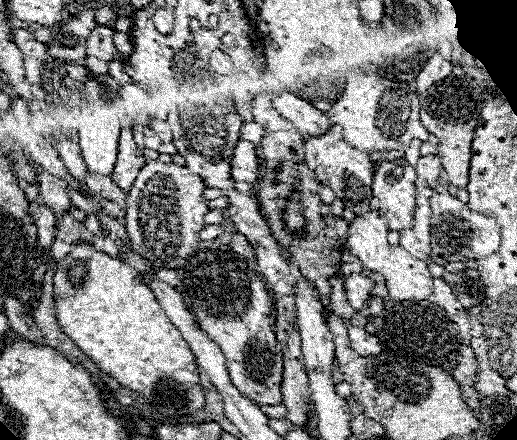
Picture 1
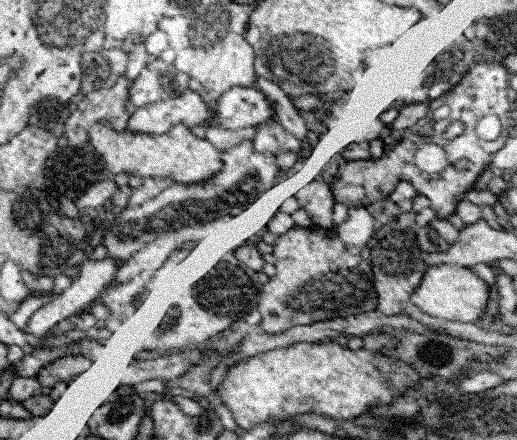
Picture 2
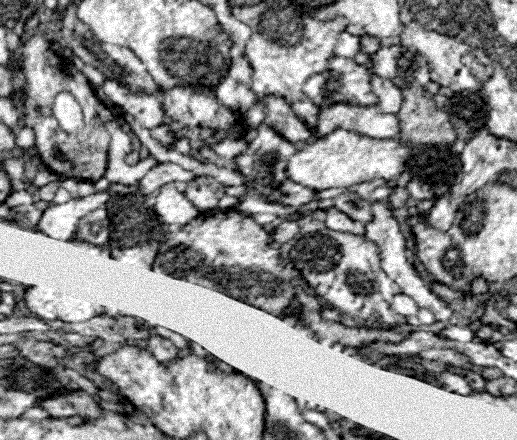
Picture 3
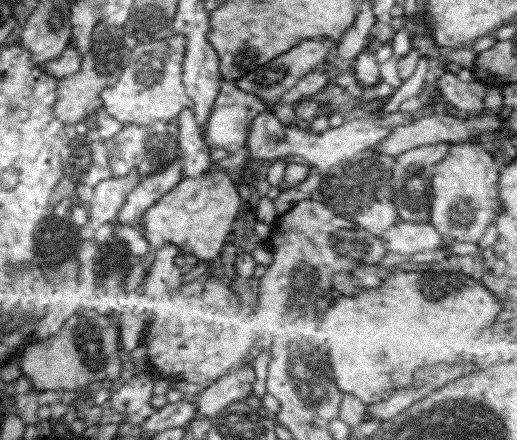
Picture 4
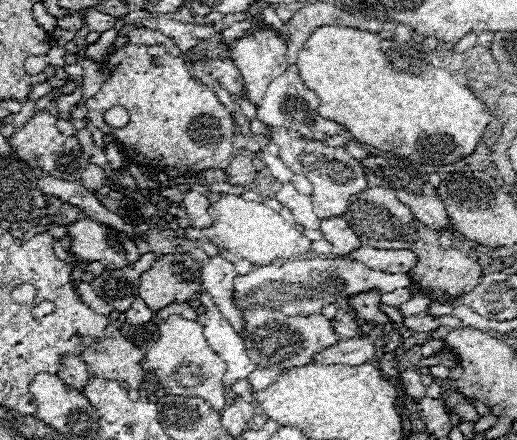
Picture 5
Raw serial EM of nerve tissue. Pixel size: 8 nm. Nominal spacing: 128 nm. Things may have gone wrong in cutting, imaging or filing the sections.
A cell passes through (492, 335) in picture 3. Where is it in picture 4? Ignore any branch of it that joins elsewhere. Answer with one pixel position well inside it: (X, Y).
(134, 395)

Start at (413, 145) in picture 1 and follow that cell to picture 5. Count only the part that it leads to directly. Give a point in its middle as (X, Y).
(139, 313)

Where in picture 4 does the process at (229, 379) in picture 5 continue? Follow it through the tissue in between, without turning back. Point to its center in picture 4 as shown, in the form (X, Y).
(197, 156)

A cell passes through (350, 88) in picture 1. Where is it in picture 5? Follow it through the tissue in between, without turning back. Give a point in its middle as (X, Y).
(186, 364)

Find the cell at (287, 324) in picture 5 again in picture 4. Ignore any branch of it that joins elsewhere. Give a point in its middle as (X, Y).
(269, 82)

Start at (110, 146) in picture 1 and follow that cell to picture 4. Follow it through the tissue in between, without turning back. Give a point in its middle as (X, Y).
(468, 192)

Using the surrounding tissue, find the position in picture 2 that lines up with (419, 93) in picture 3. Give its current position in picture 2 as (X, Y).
(95, 103)

